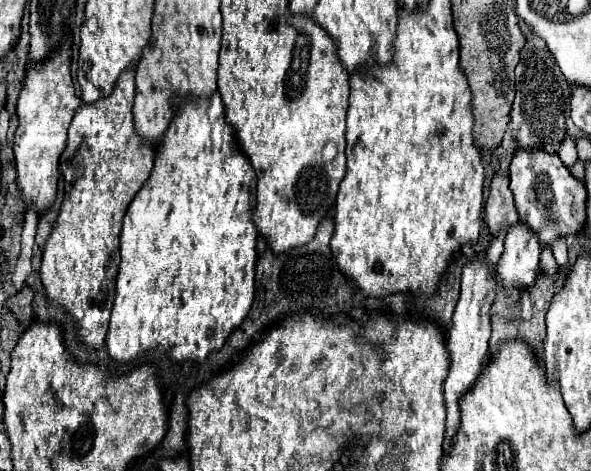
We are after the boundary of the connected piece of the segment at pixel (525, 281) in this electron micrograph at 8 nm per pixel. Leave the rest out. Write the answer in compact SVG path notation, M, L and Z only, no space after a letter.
M524 222L510 226L504 238L504 252L498 266L498 280L506 290L508 304L518 302L522 288L528 288L536 280L540 256L540 242L536 232L532 232Z

